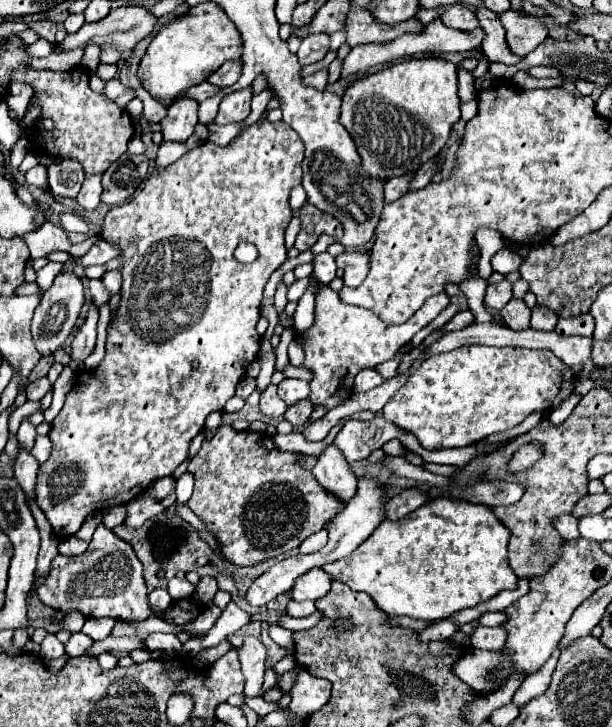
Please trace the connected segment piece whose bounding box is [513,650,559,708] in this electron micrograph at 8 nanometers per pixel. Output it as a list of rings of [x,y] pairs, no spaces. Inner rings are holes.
[[[559,650],[553,652],[553,656],[547,660],[547,664],[537,674],[531,674],[531,676],[527,676],[523,680],[523,684],[519,686],[519,690],[513,694],[513,704],[517,708],[525,706],[529,700],[541,696],[543,690],[547,690],[547,686],[551,684],[551,674],[553,674],[555,664],[557,664],[557,654],[559,654]]]

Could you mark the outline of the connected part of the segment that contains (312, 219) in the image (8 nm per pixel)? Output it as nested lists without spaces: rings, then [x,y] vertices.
[[[305,204],[299,210],[299,218],[301,218],[301,232],[297,234],[297,240],[295,240],[295,248],[299,252],[309,250],[323,232],[333,236],[335,240],[339,240],[343,236],[341,222],[331,218],[331,214],[315,210],[315,206],[311,206],[311,204]]]

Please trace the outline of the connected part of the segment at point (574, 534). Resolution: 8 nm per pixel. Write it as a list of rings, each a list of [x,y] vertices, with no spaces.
[[[563,514],[559,518],[555,518],[555,528],[559,530],[559,534],[565,538],[565,540],[577,540],[579,538],[579,518],[571,516],[571,514]]]

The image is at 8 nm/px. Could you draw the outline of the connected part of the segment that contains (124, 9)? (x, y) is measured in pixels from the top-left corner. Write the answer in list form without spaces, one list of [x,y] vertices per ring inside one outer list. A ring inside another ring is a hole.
[[[121,6],[107,14],[107,18],[95,22],[95,24],[83,24],[75,34],[67,34],[65,40],[59,42],[57,52],[73,50],[73,48],[85,48],[85,46],[111,46],[117,50],[133,50],[143,38],[147,38],[157,24],[157,18],[151,14],[145,6]]]

